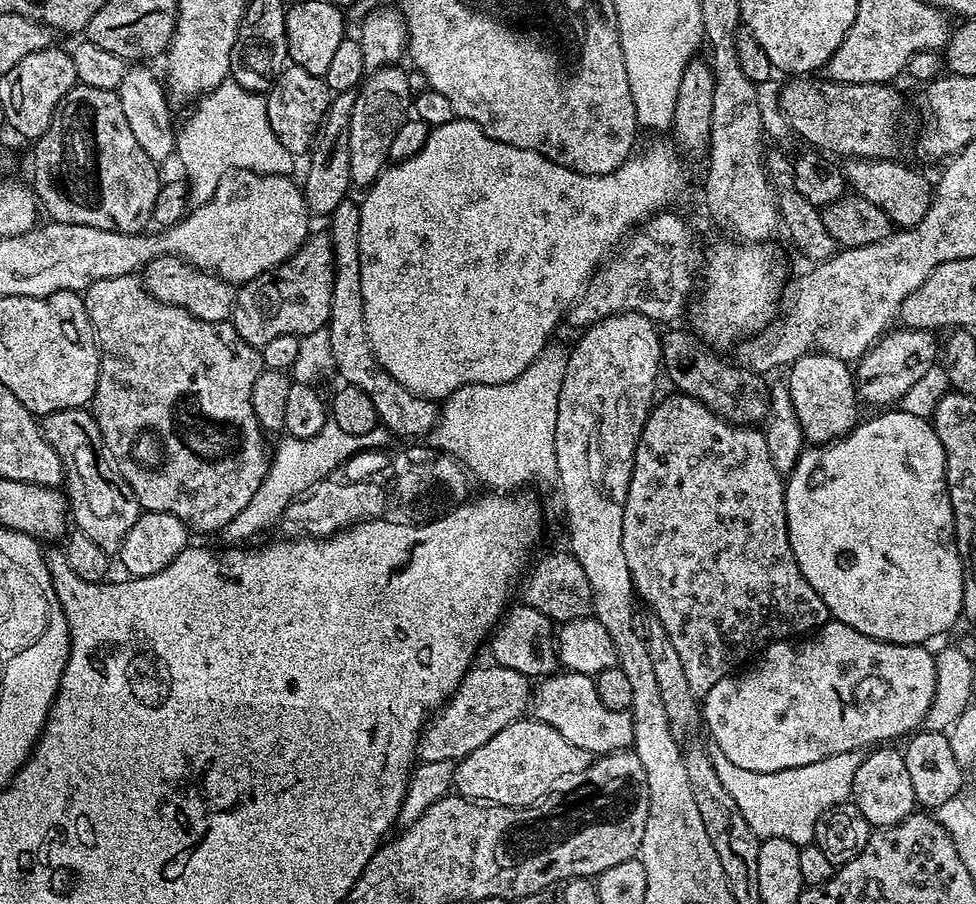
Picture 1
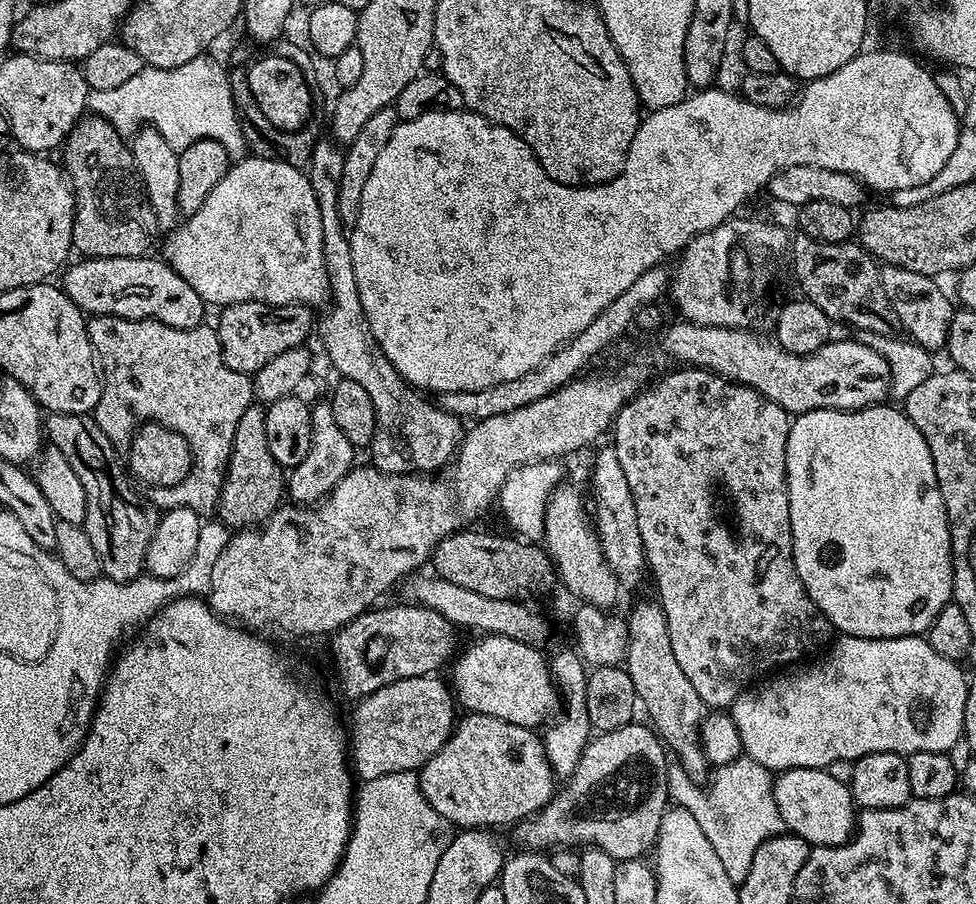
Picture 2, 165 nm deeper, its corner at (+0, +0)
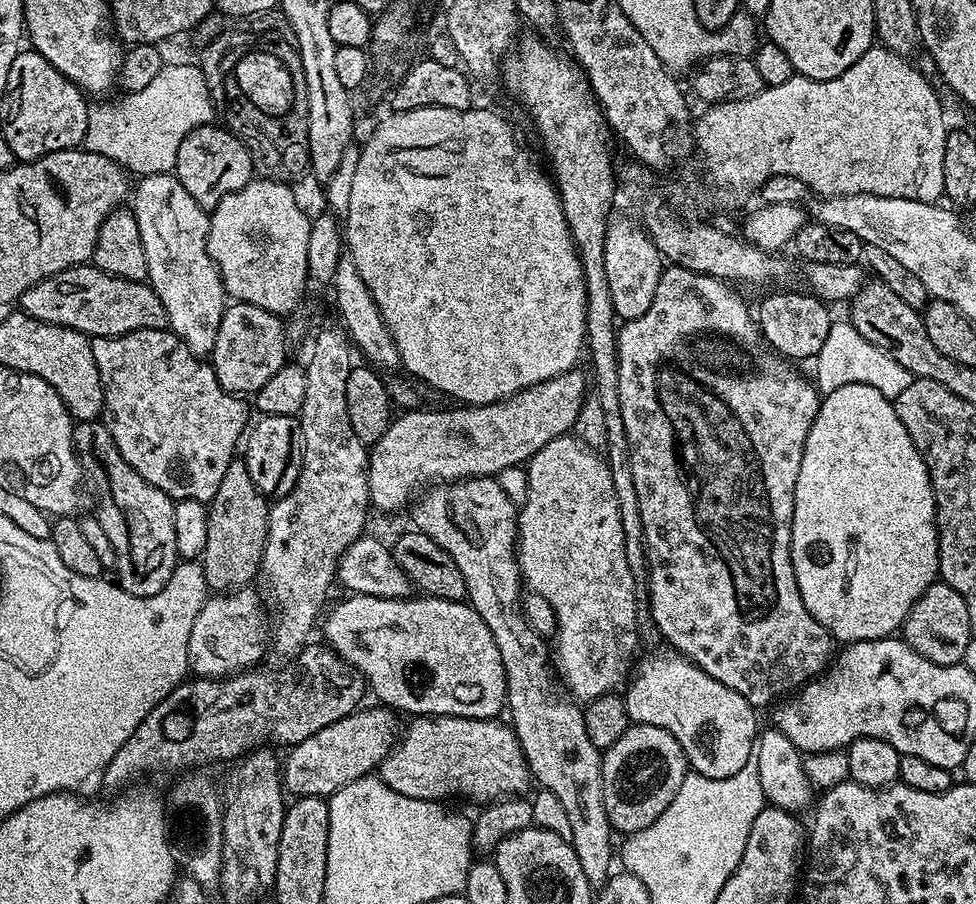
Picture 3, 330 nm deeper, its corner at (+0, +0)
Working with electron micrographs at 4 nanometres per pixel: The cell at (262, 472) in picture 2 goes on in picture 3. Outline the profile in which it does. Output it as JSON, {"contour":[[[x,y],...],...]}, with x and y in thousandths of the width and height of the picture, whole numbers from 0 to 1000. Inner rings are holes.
{"contour":[[[239,507],[236,515],[232,515],[232,524],[227,524],[227,533],[223,537],[223,546],[219,546],[219,551],[213,558],[213,585],[211,586],[211,604],[207,623],[209,638],[218,656],[241,655],[243,650],[257,647],[261,637],[263,640],[273,604],[276,561],[276,554],[260,538],[260,532],[256,529],[256,520],[252,520],[249,508]]]}

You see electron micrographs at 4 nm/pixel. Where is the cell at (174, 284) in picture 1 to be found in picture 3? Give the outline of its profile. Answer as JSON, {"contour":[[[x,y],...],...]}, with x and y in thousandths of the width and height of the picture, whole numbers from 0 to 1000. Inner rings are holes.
{"contour":[[[93,291],[78,292],[27,321],[18,333],[19,344],[55,361],[68,361],[95,372],[124,372],[147,363],[172,363],[170,338],[155,314],[114,305]]]}

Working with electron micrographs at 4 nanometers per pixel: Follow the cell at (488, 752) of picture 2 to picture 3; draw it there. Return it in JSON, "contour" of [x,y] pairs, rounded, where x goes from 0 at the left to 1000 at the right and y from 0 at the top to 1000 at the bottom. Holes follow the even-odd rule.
{"contour":[[[427,792],[419,795],[418,806],[413,806],[412,813],[409,815],[408,822],[398,833],[398,837],[389,844],[387,858],[395,869],[409,878],[414,878],[417,883],[426,883],[434,885],[443,885],[455,887],[458,881],[463,878],[471,878],[480,885],[492,885],[491,887],[503,887],[513,884],[522,878],[537,878],[540,877],[541,867],[543,868],[543,855],[541,853],[541,844],[537,837],[535,825],[531,821],[528,810],[519,800],[511,801],[511,795],[503,796],[483,796],[482,794],[473,794],[472,792]]]}

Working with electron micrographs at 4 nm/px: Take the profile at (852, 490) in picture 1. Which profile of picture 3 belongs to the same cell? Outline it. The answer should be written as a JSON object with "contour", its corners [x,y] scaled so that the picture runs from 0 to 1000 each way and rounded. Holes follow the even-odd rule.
{"contour":[[[865,425],[859,431],[847,435],[841,441],[840,452],[834,462],[834,471],[830,471],[830,480],[826,480],[826,493],[822,502],[822,515],[818,520],[818,533],[814,542],[814,573],[811,574],[811,625],[814,626],[814,639],[818,644],[818,653],[822,657],[822,666],[826,670],[826,675],[830,675],[830,679],[834,684],[838,684],[838,688],[842,688],[842,692],[852,702],[853,709],[857,710],[876,710],[879,708],[905,708],[913,705],[917,697],[925,696],[926,685],[932,679],[932,675],[945,662],[953,647],[960,645],[963,635],[963,605],[961,604],[961,595],[959,594],[959,556],[957,555],[957,546],[955,545],[955,534],[951,528],[951,521],[947,514],[947,509],[941,502],[941,498],[936,493],[936,489],[932,485],[932,480],[928,480],[928,471],[924,471],[924,467],[918,457],[918,448],[911,439],[900,436],[900,431],[895,431],[895,427],[887,427],[886,425]]]}

